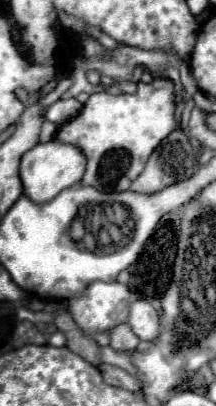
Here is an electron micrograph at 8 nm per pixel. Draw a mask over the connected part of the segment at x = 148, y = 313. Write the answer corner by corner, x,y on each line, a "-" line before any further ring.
137,299
131,305
131,313
127,323
131,325
133,333
141,341
153,341
159,333
159,321
157,321
157,311
147,299

